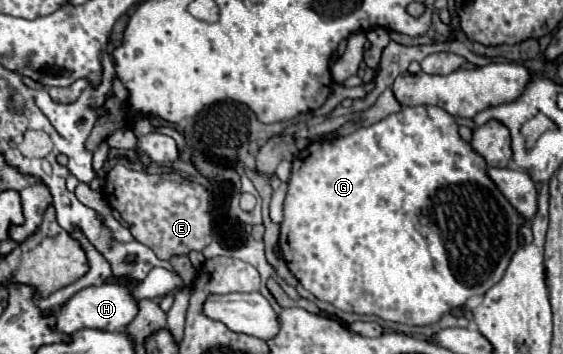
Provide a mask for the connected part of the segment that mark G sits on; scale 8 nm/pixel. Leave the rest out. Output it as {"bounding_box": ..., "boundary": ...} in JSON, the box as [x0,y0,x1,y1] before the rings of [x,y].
{"bounding_box":[279,106,525,326],"boundary":[[[411,106],[387,116],[377,124],[363,126],[349,136],[311,142],[309,148],[305,150],[307,156],[293,160],[293,170],[287,182],[287,194],[283,202],[279,248],[289,270],[295,274],[295,278],[305,290],[309,290],[317,300],[329,302],[343,312],[377,316],[381,320],[399,322],[407,326],[427,326],[439,322],[443,314],[461,308],[471,296],[485,294],[491,286],[495,286],[503,278],[515,250],[519,248],[519,228],[525,218],[517,214],[517,210],[513,210],[511,202],[489,178],[485,160],[471,148],[469,142],[465,142],[459,136],[457,130],[459,126],[455,118],[451,114],[445,114],[445,110],[437,106]]]}

